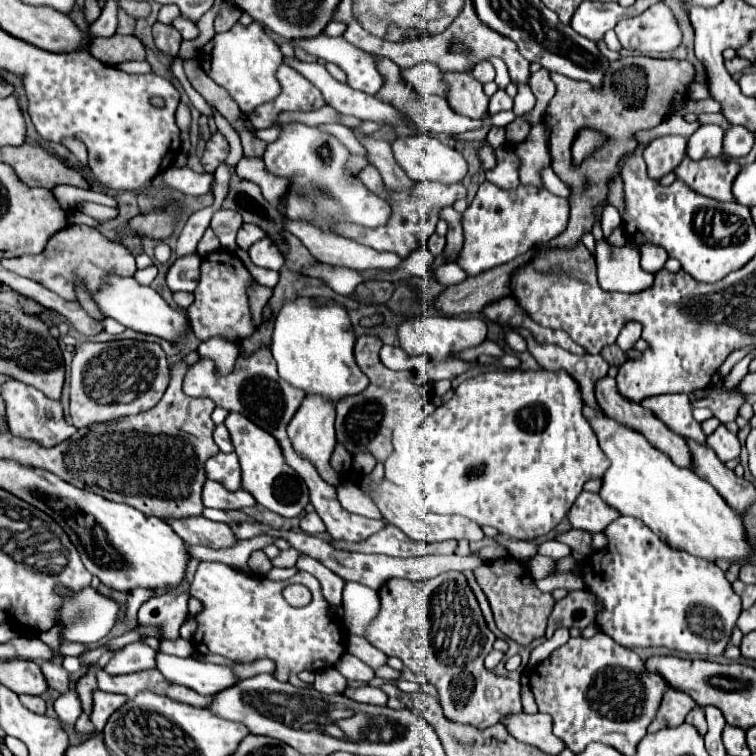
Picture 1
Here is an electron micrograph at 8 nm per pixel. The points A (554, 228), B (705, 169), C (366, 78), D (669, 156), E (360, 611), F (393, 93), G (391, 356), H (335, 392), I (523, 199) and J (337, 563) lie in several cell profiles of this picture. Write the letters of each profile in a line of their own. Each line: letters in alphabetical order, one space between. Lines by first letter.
A I
B
C
D
E
F
G
H
J

